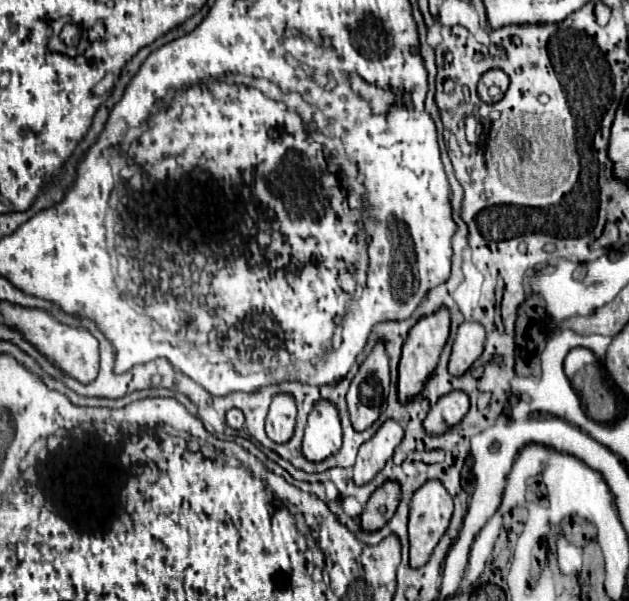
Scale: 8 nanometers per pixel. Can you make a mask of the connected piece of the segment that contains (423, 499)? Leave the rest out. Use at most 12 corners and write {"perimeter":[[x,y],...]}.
{"perimeter":[[439,480],[411,498],[409,564],[427,562],[453,514]]}

